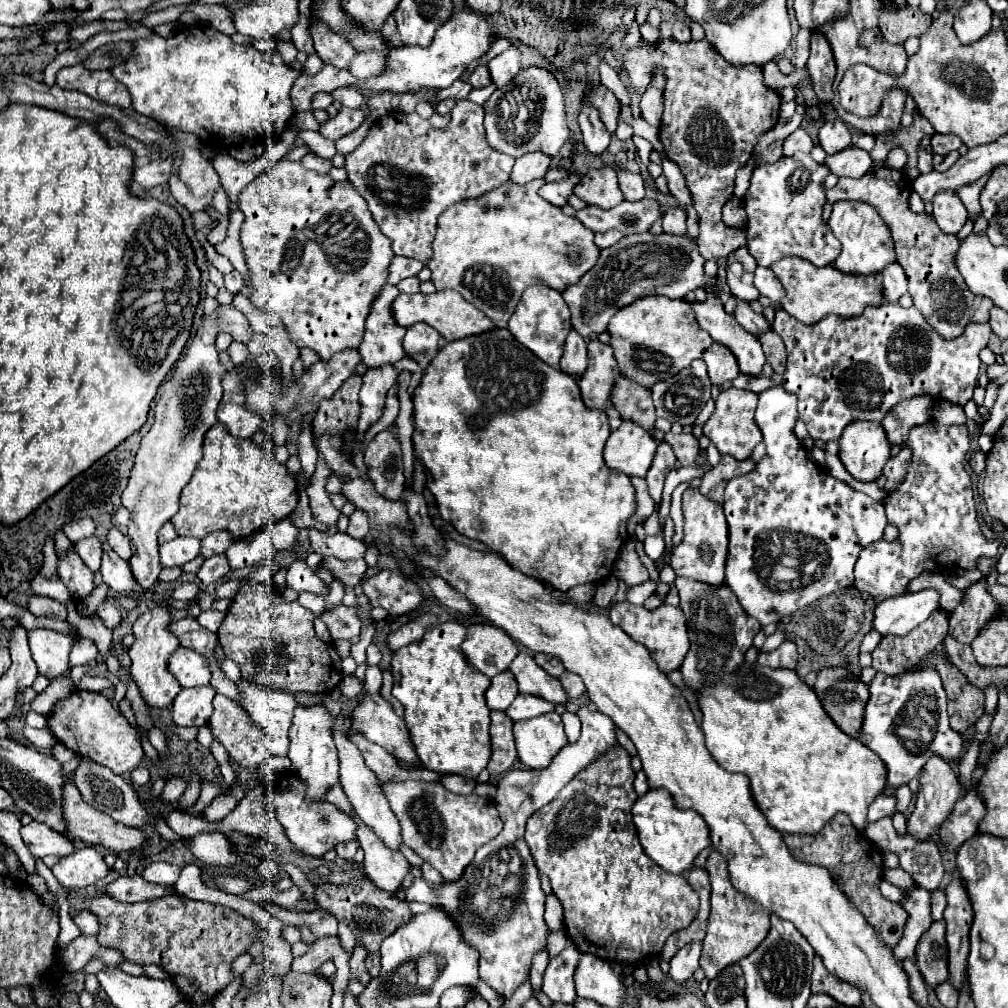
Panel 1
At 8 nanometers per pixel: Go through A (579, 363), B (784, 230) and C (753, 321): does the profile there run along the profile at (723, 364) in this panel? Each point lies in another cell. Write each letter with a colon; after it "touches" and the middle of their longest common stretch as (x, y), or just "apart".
A: apart
B: apart
C: apart

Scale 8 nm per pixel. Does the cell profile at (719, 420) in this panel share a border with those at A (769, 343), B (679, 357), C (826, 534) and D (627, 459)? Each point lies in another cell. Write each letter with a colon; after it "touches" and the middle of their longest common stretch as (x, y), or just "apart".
A: apart
B: apart
C: touches (755, 419)
D: apart

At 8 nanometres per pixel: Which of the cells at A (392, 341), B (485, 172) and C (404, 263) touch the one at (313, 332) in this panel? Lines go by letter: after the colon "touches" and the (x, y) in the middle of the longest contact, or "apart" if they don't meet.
A: touches (367, 314)
B: touches (372, 215)
C: touches (388, 269)

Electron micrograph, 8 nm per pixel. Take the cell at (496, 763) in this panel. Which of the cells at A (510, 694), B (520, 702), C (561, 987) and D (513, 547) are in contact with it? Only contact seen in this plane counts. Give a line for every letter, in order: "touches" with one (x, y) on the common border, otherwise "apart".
A: touches (498, 710)
B: touches (509, 717)
C: apart
D: apart

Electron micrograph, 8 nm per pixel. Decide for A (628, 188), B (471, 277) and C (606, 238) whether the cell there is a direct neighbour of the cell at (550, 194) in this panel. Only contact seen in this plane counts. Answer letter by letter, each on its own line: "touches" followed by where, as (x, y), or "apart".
A: apart
B: touches (547, 200)
C: apart

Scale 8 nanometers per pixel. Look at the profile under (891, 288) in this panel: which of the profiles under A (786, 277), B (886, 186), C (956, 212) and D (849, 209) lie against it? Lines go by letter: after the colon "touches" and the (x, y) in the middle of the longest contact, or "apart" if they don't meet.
A: touches (882, 287)
B: touches (904, 274)
C: apart
D: touches (887, 266)

